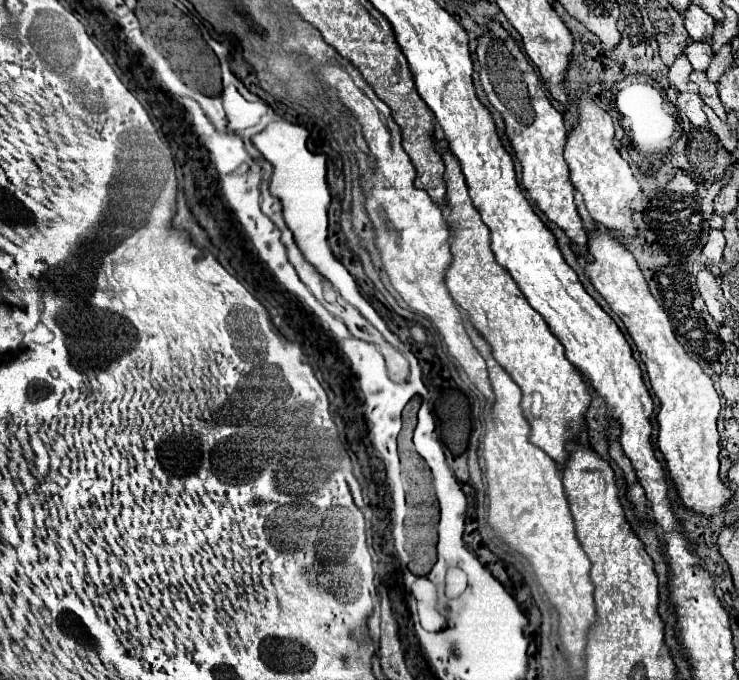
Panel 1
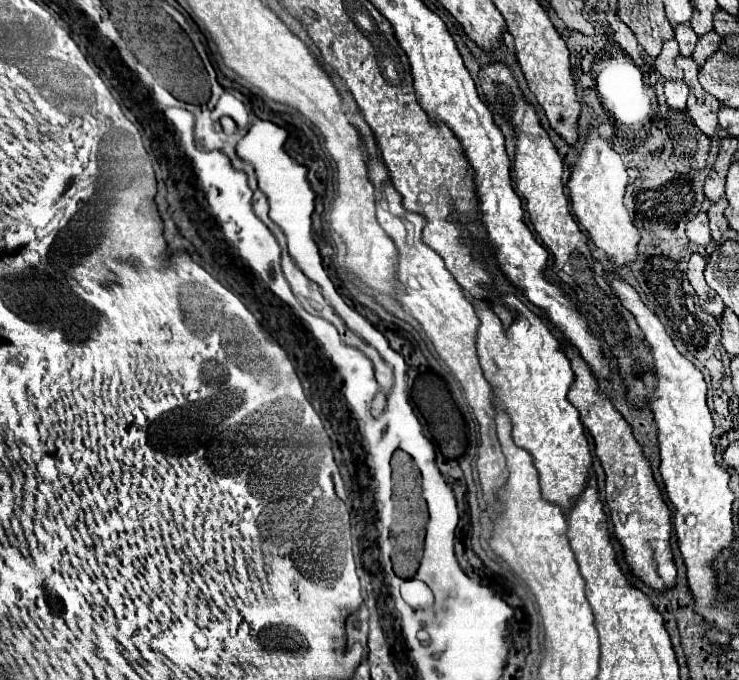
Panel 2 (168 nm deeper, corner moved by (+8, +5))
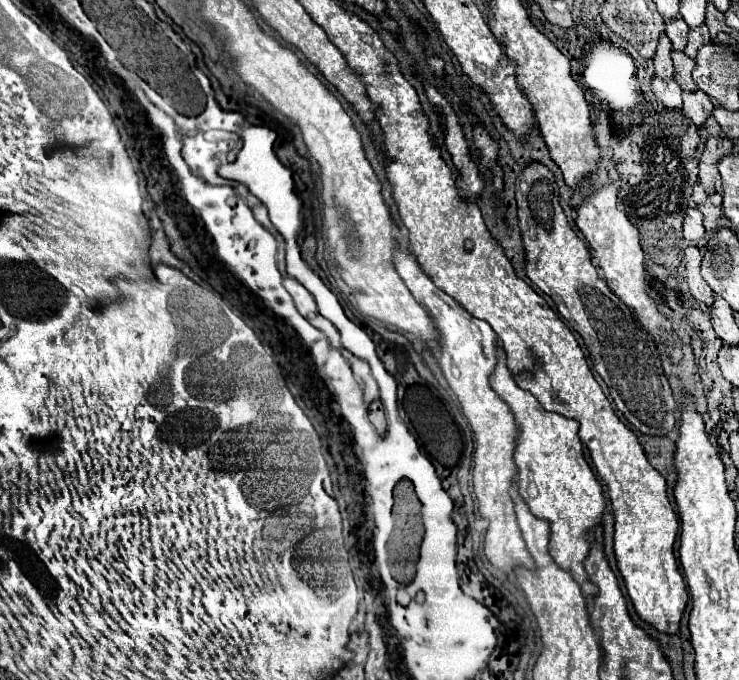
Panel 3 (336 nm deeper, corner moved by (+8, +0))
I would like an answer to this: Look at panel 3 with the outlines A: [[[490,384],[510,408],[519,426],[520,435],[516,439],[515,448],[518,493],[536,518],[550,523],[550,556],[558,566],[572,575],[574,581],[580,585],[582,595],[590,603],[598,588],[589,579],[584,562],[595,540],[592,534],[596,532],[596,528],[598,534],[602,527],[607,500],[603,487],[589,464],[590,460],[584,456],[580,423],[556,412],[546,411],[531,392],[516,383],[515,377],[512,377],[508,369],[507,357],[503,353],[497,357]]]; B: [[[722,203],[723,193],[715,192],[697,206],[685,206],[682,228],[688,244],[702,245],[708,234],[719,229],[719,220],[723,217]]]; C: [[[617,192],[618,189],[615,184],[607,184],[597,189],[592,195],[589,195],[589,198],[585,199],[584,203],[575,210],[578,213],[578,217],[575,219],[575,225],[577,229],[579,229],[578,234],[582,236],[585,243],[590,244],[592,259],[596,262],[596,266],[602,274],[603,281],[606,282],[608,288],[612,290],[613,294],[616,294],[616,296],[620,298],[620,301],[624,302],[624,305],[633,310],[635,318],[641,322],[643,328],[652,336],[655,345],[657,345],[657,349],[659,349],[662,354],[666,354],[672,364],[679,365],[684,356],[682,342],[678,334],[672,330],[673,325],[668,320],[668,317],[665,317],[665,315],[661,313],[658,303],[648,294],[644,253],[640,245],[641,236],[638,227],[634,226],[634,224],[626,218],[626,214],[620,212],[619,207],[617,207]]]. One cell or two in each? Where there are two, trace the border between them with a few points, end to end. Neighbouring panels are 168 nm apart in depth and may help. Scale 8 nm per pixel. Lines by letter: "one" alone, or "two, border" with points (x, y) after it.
A: one
B: two, border (696, 206), (702, 215), (702, 225), (708, 233)
C: one

